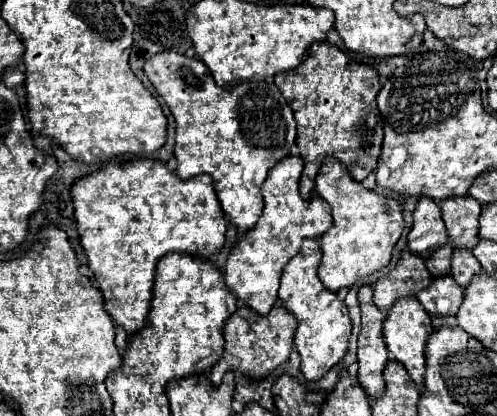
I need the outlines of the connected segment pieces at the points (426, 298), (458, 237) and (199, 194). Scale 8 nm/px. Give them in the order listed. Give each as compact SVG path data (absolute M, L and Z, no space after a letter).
M442 276L442 278L432 278L432 284L426 286L416 294L416 298L422 302L428 314L436 316L454 316L458 312L458 306L462 302L462 288L454 282L454 278Z
M466 194L460 198L444 198L444 202L440 202L440 208L442 220L448 228L454 248L472 250L476 246L476 240L480 240L478 238L480 202L476 202L472 196Z
M158 160L108 162L78 178L70 190L76 230L114 324L134 334L146 322L156 262L168 252L210 258L220 252L226 220L208 174L182 180Z

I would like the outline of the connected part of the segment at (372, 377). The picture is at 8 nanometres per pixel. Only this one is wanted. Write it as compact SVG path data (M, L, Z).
M372 286L358 290L358 302L362 310L362 330L358 336L358 380L368 398L378 398L384 392L382 370L388 362L388 350L382 338L384 312L372 302Z

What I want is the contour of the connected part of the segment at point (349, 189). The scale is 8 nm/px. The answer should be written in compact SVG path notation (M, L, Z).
M326 158L318 178L316 192L332 206L334 224L320 238L322 262L318 266L318 276L322 284L336 292L342 286L352 286L362 276L388 266L392 250L404 230L404 218L400 212L400 202L392 196L382 196L374 190L366 190L360 182L354 182L346 166L336 158Z

